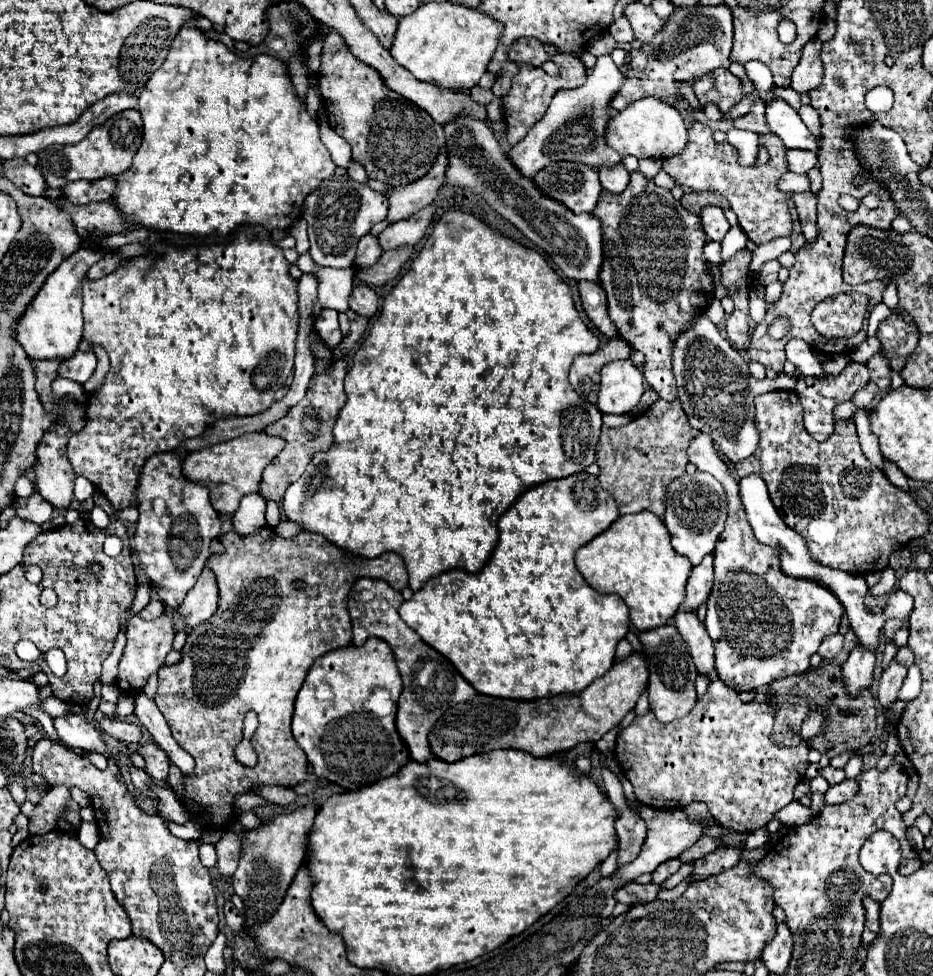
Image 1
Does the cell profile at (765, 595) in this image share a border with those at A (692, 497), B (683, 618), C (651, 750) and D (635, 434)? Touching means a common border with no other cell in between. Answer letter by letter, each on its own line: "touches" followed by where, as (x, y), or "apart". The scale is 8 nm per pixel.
A: touches (726, 502)
B: touches (713, 646)
C: touches (726, 683)
D: touches (688, 447)

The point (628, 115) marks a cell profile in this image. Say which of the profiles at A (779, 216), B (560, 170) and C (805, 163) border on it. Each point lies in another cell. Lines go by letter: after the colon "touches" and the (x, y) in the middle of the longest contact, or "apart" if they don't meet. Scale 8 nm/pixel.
A: touches (682, 151)
B: apart
C: apart

